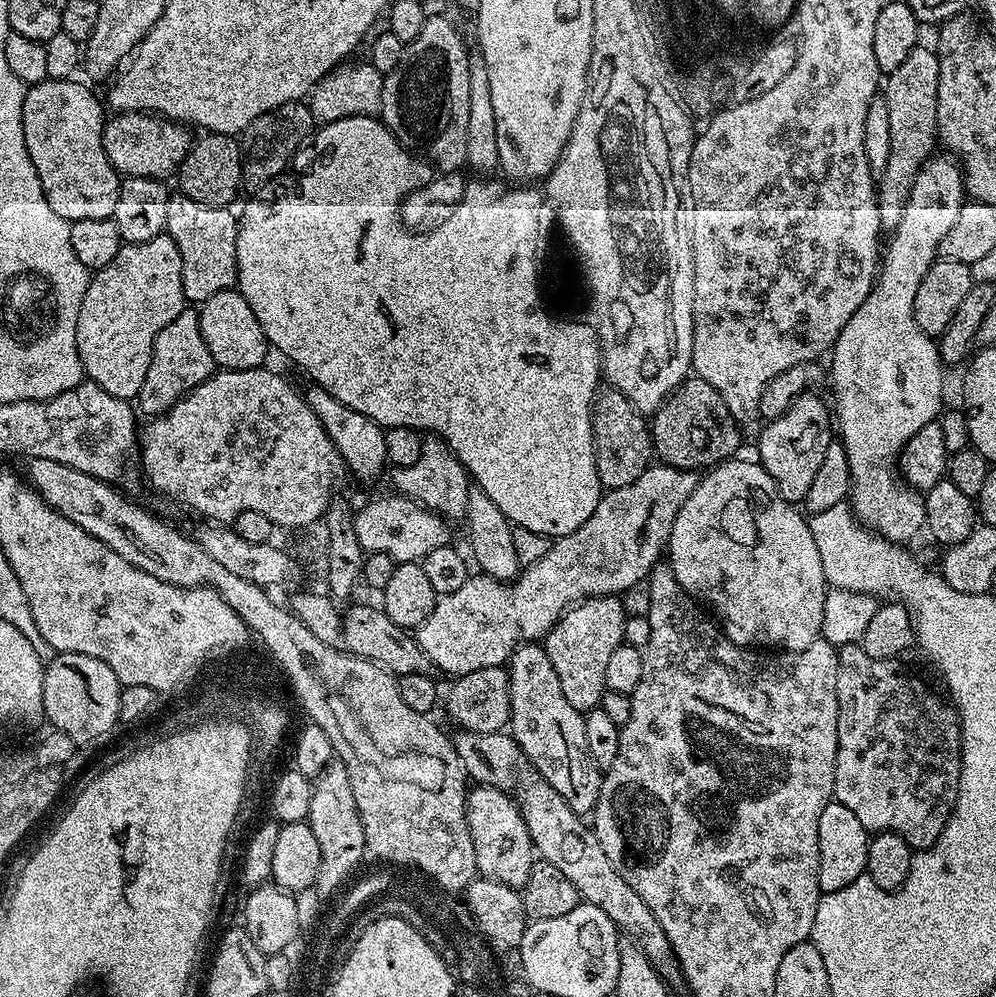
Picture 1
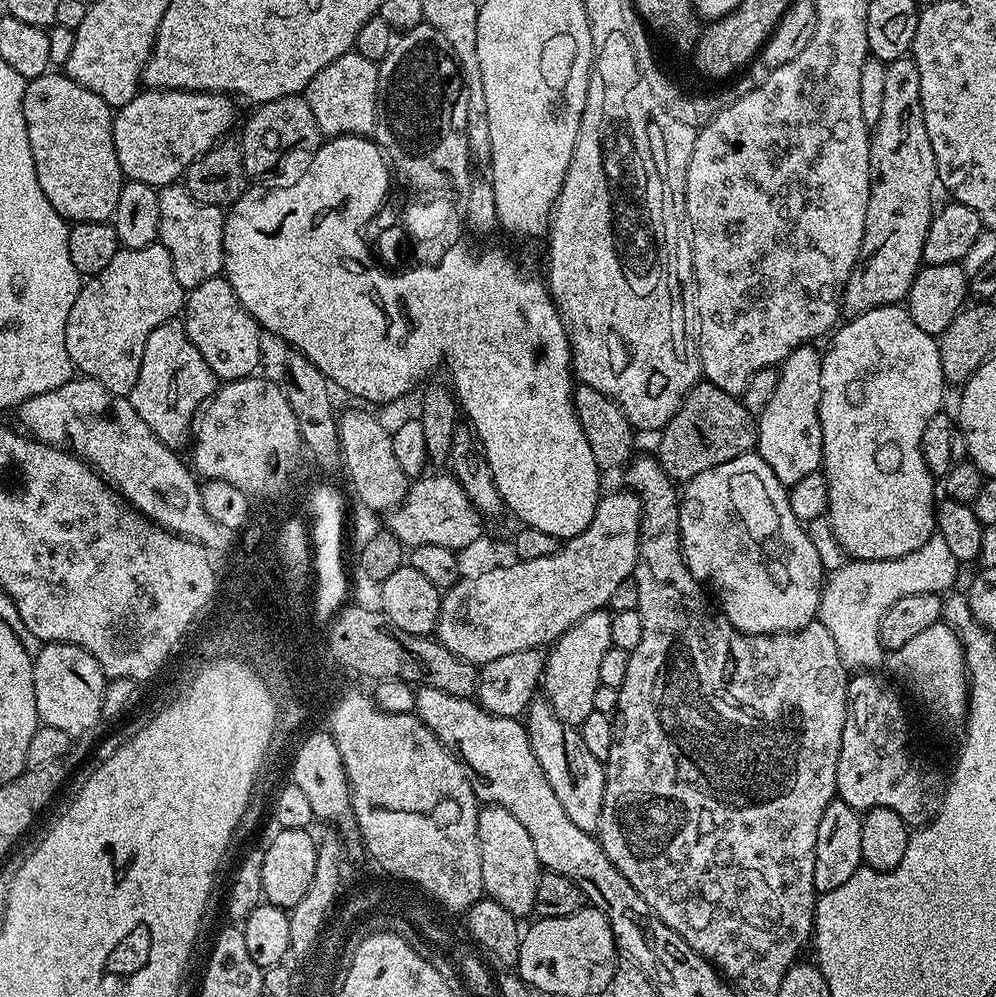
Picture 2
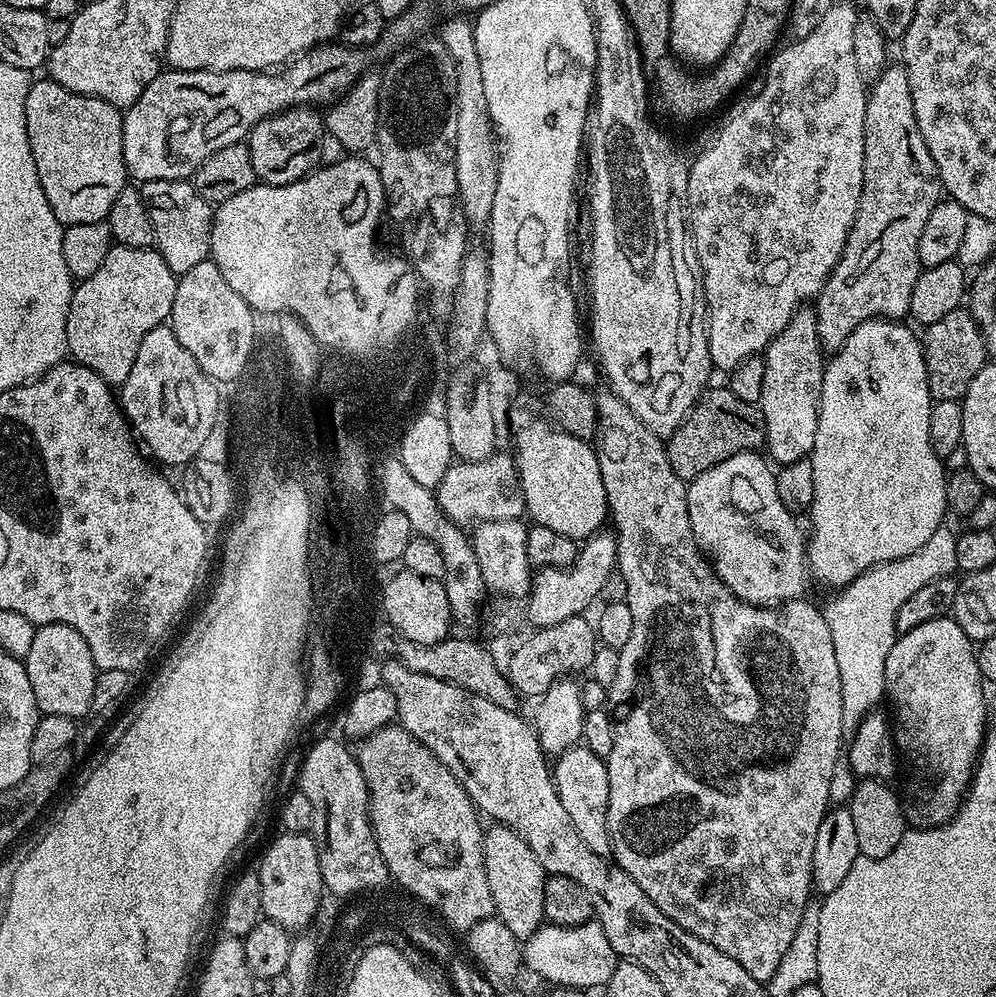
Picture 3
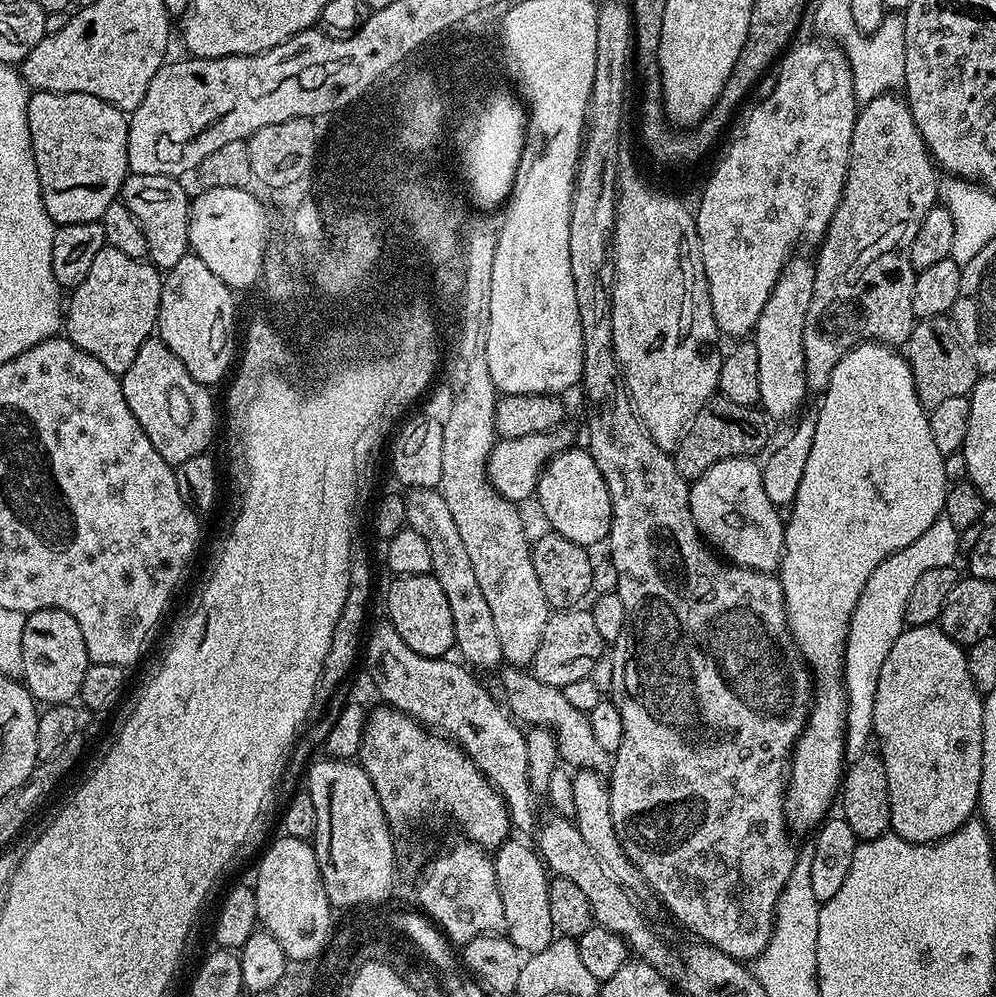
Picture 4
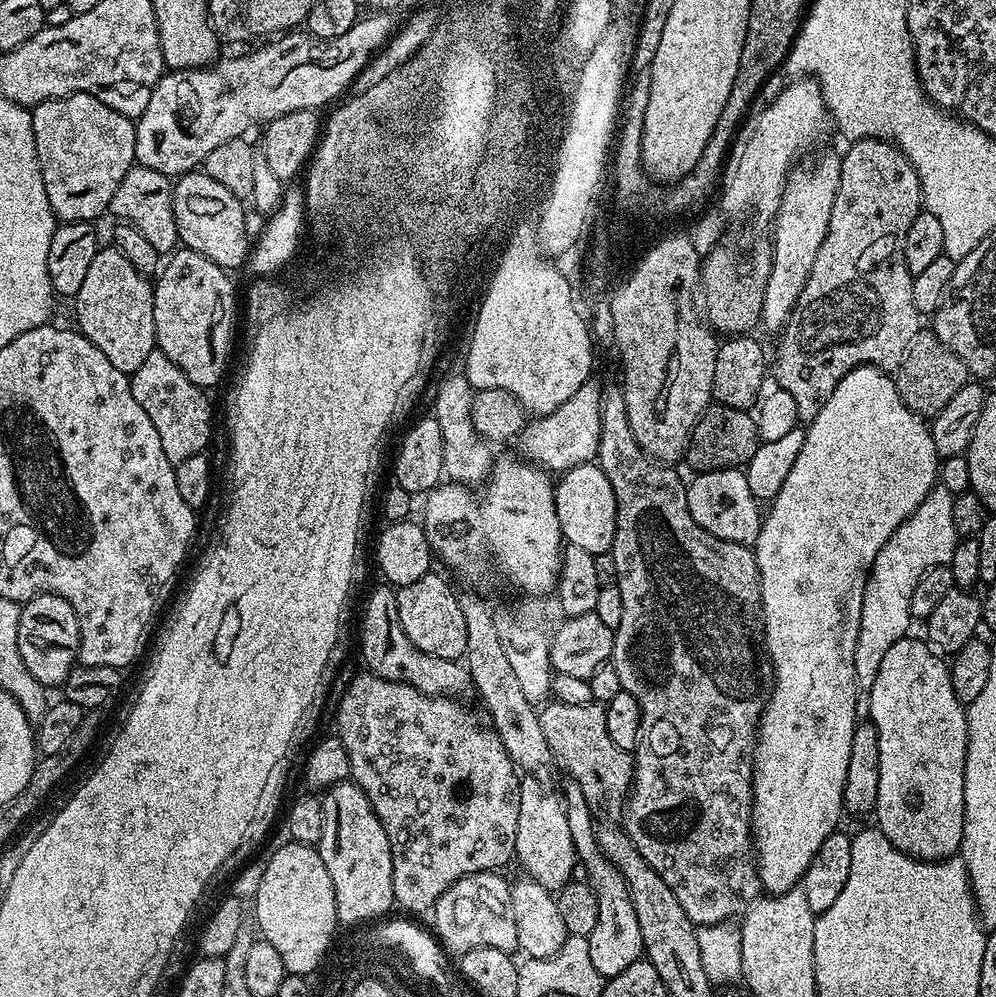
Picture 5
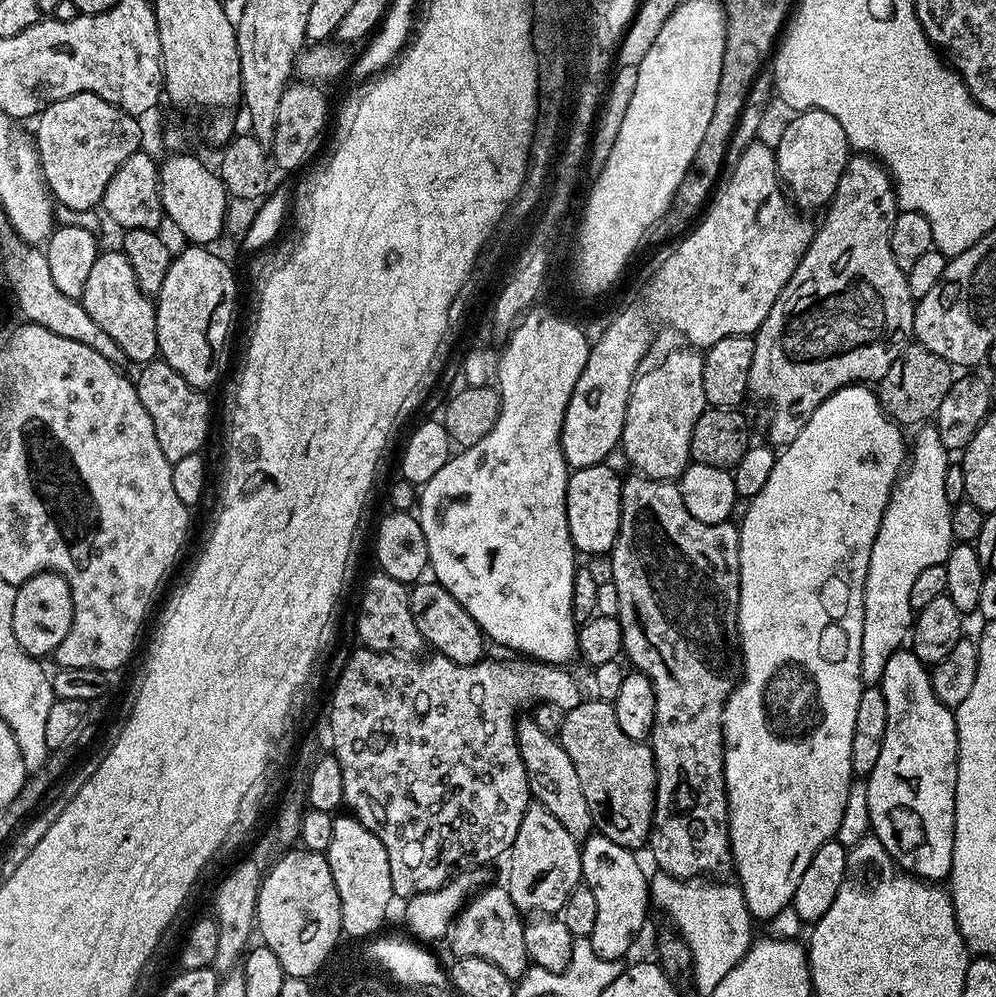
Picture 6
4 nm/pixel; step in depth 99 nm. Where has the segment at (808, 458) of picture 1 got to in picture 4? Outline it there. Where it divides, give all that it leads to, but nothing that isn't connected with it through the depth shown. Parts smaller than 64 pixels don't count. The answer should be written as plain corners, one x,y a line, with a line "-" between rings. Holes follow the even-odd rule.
811,259
789,260
766,306
762,306
762,314
758,314
754,329
754,343
758,350
758,390
763,411
773,421
788,420
792,415
795,417
805,407
804,395
810,392
802,334
806,314
810,310
810,298
814,298
815,277
816,266

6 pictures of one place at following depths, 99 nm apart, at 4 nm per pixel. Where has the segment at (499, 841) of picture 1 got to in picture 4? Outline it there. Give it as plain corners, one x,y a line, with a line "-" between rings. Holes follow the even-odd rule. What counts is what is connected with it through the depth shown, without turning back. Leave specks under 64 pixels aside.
509,838
495,849
492,861
498,894
502,894
504,932
521,954
546,950
557,935
554,922
550,922
550,898
546,895
550,873
540,859
539,851
531,843
528,844

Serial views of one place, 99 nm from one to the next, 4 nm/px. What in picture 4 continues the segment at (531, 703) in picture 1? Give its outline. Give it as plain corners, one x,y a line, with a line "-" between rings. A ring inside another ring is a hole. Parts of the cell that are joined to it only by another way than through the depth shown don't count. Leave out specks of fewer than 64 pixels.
580,770
572,777
574,782
574,823
578,834
586,841
586,847
598,858
602,870
606,870
606,878
614,878
633,897
649,895
650,889
644,882
644,878
638,866
630,860
626,850
622,850
622,842
618,842
618,834
614,830
614,814
610,814
610,794
608,784
600,777
596,770

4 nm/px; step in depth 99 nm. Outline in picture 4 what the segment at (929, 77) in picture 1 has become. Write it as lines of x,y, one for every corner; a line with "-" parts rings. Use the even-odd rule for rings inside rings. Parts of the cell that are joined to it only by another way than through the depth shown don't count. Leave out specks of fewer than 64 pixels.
885,94
869,100
857,111
850,146
852,157
848,163
848,177
840,205
838,210
834,210
834,218
819,245
820,253
814,256
814,298
810,298
810,310
806,314
802,334
808,386
812,390
827,388
834,374
834,366
838,366
840,359
859,344
879,342
889,346
907,345
912,325
918,319
912,301
916,272
910,262
910,242
914,242
914,234
918,234
922,218
926,218
931,208
937,207
938,168
927,144
920,137
907,99
903,95
896,95
900,94

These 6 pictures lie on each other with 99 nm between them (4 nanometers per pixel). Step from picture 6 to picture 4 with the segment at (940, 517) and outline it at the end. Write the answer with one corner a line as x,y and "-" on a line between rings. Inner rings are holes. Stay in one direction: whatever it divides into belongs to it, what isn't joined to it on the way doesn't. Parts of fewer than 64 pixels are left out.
946,518
938,519
922,538
905,544
892,556
887,556
870,574
870,582
854,606
854,614
848,623
848,637
844,643
844,699
848,708
844,712
844,758
849,765
858,762
858,758
868,751
868,743
873,743
874,733
874,694
878,694
878,674
882,674
882,662
890,654
890,646
898,642
905,630
904,615
906,602
910,598
919,576
925,570
934,570
934,566
953,566
956,556
961,555
960,534

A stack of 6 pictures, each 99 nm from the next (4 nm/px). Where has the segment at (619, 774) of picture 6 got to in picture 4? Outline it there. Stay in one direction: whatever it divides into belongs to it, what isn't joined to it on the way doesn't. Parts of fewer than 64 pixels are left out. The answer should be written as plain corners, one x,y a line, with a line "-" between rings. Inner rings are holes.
504,666
499,669
498,675
500,684
504,687
502,700
507,711
525,725
551,728
556,733
556,749
565,765
576,770
600,770
603,769
604,763
604,767
609,763
609,753
604,752
602,746
598,746
598,742
595,741
588,713
570,706
570,698
566,698
563,688
546,686
538,682
538,678
532,675
531,671
523,668

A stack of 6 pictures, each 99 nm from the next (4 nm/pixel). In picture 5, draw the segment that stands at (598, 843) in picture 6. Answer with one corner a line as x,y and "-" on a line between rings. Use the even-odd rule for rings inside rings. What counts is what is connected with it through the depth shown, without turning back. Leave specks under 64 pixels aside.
568,782
562,788
562,799
566,818
570,822
570,838
574,842
576,859
582,865
583,875
587,883
591,884
598,898
598,923
588,937
590,946
590,958
594,961
594,970
605,978
611,978
622,974
626,966
630,966
635,960
644,956
642,946
642,930
638,930
638,914
634,914
634,902
630,902
630,894
622,874
609,862
606,854
598,846
596,837
597,827
592,824
594,814
590,806
586,806
586,797
582,794
582,786

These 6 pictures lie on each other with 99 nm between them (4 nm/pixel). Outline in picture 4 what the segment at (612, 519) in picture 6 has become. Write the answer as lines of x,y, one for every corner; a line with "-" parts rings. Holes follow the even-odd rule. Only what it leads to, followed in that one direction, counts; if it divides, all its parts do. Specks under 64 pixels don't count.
569,447
549,460
540,473
534,496
537,501
540,499
541,510
552,523
551,531
585,546
603,545
612,525
610,490
606,490
602,470
598,470
594,458
583,447
576,447

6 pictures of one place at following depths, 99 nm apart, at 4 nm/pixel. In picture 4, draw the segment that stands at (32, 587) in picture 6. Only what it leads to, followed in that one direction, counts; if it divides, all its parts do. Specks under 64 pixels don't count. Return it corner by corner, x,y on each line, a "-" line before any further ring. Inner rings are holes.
44,608
25,615
22,630
22,683
33,700
44,706
72,704
80,695
82,678
86,678
89,663
82,630
78,630
78,622
66,614
66,610

